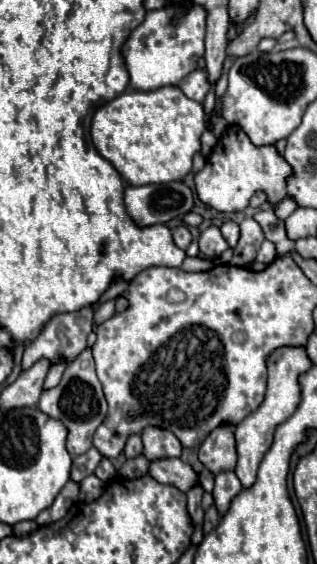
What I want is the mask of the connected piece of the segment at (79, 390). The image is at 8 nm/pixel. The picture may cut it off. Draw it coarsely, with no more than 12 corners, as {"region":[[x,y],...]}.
{"region":[[84,348],[38,408],[64,422],[72,456],[92,446],[108,404]]}

